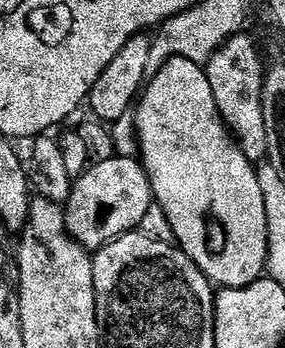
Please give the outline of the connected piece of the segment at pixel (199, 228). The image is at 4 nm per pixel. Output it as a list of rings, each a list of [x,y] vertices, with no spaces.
[[[170,57],[147,81],[135,105],[135,114],[138,156],[152,188],[152,199],[155,207],[164,211],[181,253],[199,268],[201,276],[221,289],[244,288],[261,279],[268,261],[268,227],[262,186],[258,186],[253,161],[246,158],[220,117],[207,71],[184,57]]]

